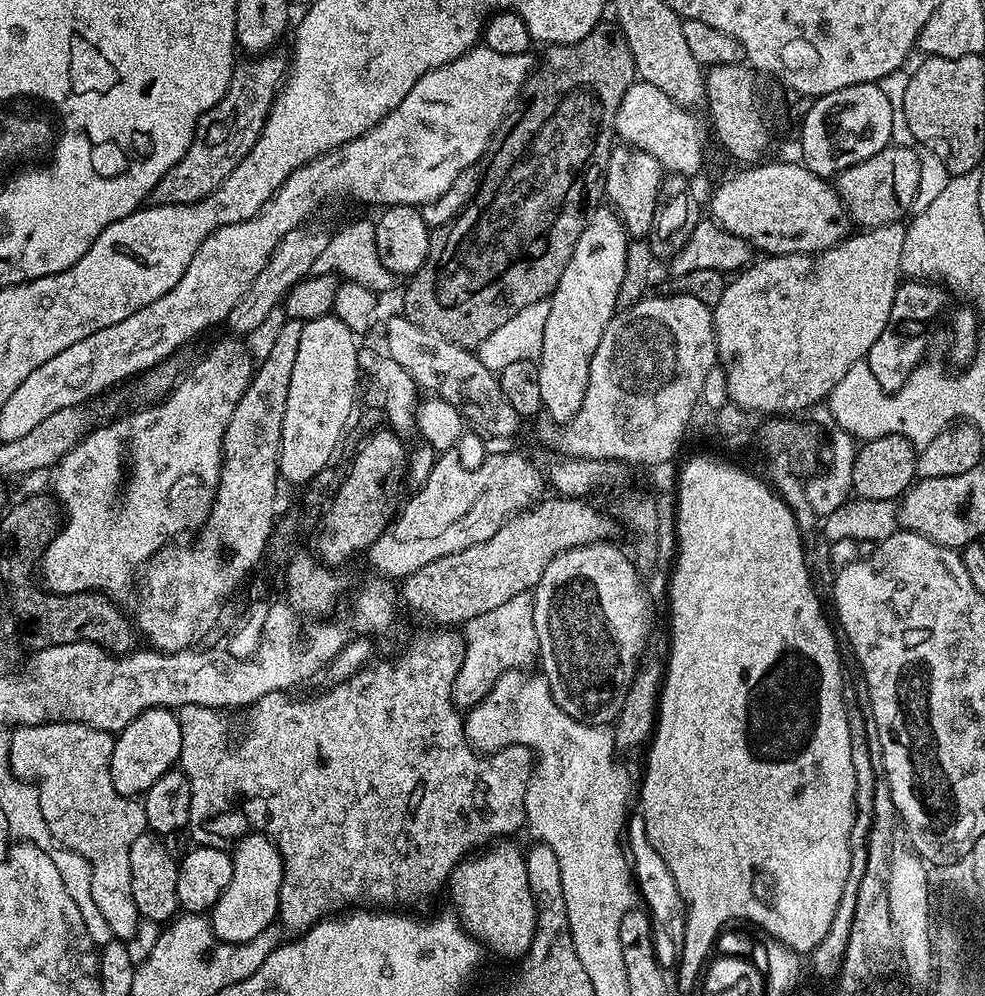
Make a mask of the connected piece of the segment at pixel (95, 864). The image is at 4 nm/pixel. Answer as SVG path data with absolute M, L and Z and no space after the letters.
M72 719L17 727L8 742L8 758L13 774L34 782L38 789L42 818L46 818L57 844L86 858L92 871L94 902L113 937L128 942L142 921L130 886L130 846L148 828L148 819L139 799L118 794L110 782L108 759L112 757L113 733Z

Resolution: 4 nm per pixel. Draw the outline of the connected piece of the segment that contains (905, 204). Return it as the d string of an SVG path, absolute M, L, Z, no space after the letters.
M889 146L878 154L866 158L860 164L850 166L846 171L835 177L834 187L848 209L849 217L861 225L861 229L882 227L884 224L903 221L904 211L907 213L912 207L915 195L918 194L920 153L915 147Z

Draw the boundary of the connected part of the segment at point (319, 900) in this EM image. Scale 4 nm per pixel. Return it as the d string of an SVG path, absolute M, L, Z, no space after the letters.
M432 630L432 633L430 633L430 634L429 634L429 636L428 636L428 637L426 637L426 638L425 638L425 640L416 640L416 641L414 641L414 642L413 642L413 644L412 644L412 645L410 645L410 646L409 646L409 648L408 648L408 649L406 649L406 650L405 650L405 652L404 652L404 653L402 653L402 654L401 654L401 656L400 656L400 661L398 661L398 662L397 662L397 664L396 664L396 668L383 668L383 666L382 666L382 665L380 665L380 664L376 664L376 663L373 663L373 664L372 664L372 665L371 665L371 666L365 666L365 667L363 667L363 668L361 668L361 669L360 669L360 671L358 671L358 672L356 672L356 673L355 673L355 674L353 674L353 676L351 676L351 677L350 677L350 679L349 679L349 680L343 680L343 682L342 682L342 683L340 683L340 684L333 684L333 685L331 685L331 687L329 687L329 688L328 688L328 689L327 689L327 690L328 690L328 691L329 691L329 692L324 692L324 693L322 693L322 694L321 694L321 696L320 696L320 697L318 697L318 698L317 698L317 700L296 700L296 701L292 701L292 700L288 700L288 696L289 696L289 693L288 693L288 692L287 692L287 691L279 691L279 692L270 692L270 693L268 693L268 694L266 694L266 696L265 696L265 697L262 697L262 698L258 698L258 700L257 700L257 701L256 701L256 702L255 702L255 704L253 704L253 705L252 705L252 706L251 706L251 708L250 708L250 711L249 711L249 712L248 712L248 713L250 713L250 714L249 714L249 716L248 716L248 724L249 724L249 728L248 728L248 733L246 733L246 734L245 734L245 736L244 736L244 741L242 741L242 742L241 742L241 744L240 744L240 741L239 741L239 743L237 743L237 744L236 744L236 745L235 745L235 747L233 747L233 749L232 749L232 760L228 760L228 764L232 764L232 768L236 768L236 776L240 776L240 788L260 788L260 796L264 796L264 800L268 800L268 812L272 812L272 841L274 841L274 842L275 842L275 844L276 844L276 849L277 849L277 850L278 850L278 851L279 851L279 852L280 852L280 857L281 857L281 858L282 858L282 859L283 859L283 860L284 860L284 877L283 877L283 878L282 878L282 890L281 890L281 891L280 891L280 910L279 910L279 913L278 913L278 920L279 920L279 923L280 923L280 924L281 924L281 925L283 925L283 927L284 927L284 928L285 928L285 929L288 929L288 930L289 930L289 928L293 928L293 930L294 930L294 931L296 931L296 934L303 934L303 933L305 933L305 932L307 932L307 931L308 931L308 929L309 929L309 928L311 928L311 927L312 927L312 925L313 925L313 924L315 924L315 923L316 923L316 921L318 921L318 920L323 920L323 919L325 919L325 918L327 918L327 917L329 917L329 916L331 916L331 915L333 915L333 914L339 914L339 913L341 913L341 912L343 912L343 911L345 911L345 909L347 909L347 908L348 908L348 907L349 907L349 906L379 906L379 907L380 907L380 908L381 908L381 909L384 909L384 910L392 910L392 909L395 909L395 908L396 908L396 907L397 907L397 906L404 906L404 905L400 905L400 904L420 904L420 903L422 903L422 902L423 902L423 900L428 900L428 899L430 899L430 898L431 898L431 896L432 896L432 895L434 895L434 894L435 894L435 892L436 892L436 891L438 891L438 890L439 890L439 888L440 888L440 884L442 884L442 886L444 886L444 885L447 885L447 884L448 884L448 883L449 883L449 876L450 876L450 874L451 874L451 872L452 872L452 871L453 871L453 870L454 870L454 868L455 868L455 866L456 866L456 864L457 864L457 863L459 863L459 862L460 862L460 861L461 861L461 860L463 860L463 859L464 859L464 858L465 858L465 857L464 857L464 840L460 840L460 836L456 836L456 820L460 820L460 816L456 816L456 812L460 812L460 808L456 808L456 776L472 776L472 772L476 772L476 764L472 764L472 752L473 752L473 750L474 750L474 749L473 749L473 747L472 747L472 745L471 745L471 744L469 744L469 743L468 743L468 738L467 738L467 736L465 736L465 734L464 734L464 716L463 716L463 715L462 715L462 712L461 712L461 709L460 709L460 708L459 708L459 707L458 707L458 705L457 705L457 703L456 703L456 701L455 701L455 700L454 700L454 699L453 699L453 697L452 697L452 687L453 687L453 686L454 686L454 682L455 682L455 681L456 681L456 675L457 675L457 674L458 674L458 670L459 670L459 669L460 669L460 667L461 667L461 666L462 666L462 658L463 658L463 657L464 657L464 637L463 637L463 635L461 635L461 633L460 633L460 632L459 632L459 631L456 631L456 630Z

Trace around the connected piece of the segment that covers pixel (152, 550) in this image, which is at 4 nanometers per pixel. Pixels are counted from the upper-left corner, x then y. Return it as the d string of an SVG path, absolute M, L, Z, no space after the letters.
M223 338L189 370L177 379L175 387L159 402L149 403L149 408L140 408L137 412L132 412L129 416L120 416L117 420L112 420L109 424L104 424L101 428L93 427L87 435L60 460L54 467L52 476L51 495L62 509L62 523L60 531L55 538L42 550L42 555L38 560L38 572L44 575L43 587L47 591L57 596L69 596L79 592L103 592L109 598L117 598L123 592L133 591L134 581L144 565L152 559L156 553L169 547L183 532L199 530L207 523L208 516L212 513L212 504L216 501L216 487L220 481L220 466L224 462L224 435L226 426L242 398L242 394L247 390L248 383L252 380L254 368L250 363L250 355L245 343L240 340L233 344L230 338Z

